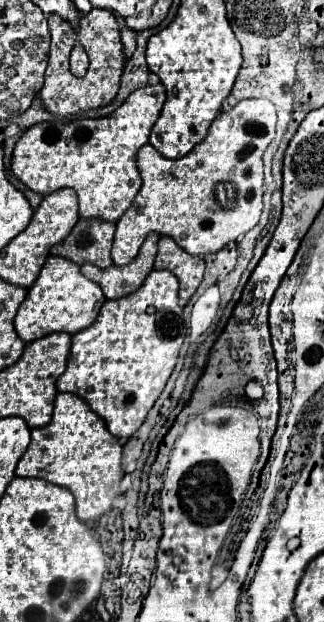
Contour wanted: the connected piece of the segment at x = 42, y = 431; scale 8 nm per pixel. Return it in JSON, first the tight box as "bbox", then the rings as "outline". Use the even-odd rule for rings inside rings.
{"bbox":[16,392,124,522],"outline":[[[64,392],[56,396],[50,424],[32,430],[32,442],[20,458],[16,474],[42,478],[68,488],[76,498],[76,516],[82,522],[98,520],[112,510],[112,502],[120,494],[120,480],[124,476],[122,446],[108,432],[106,422],[88,408],[86,400]]]}

